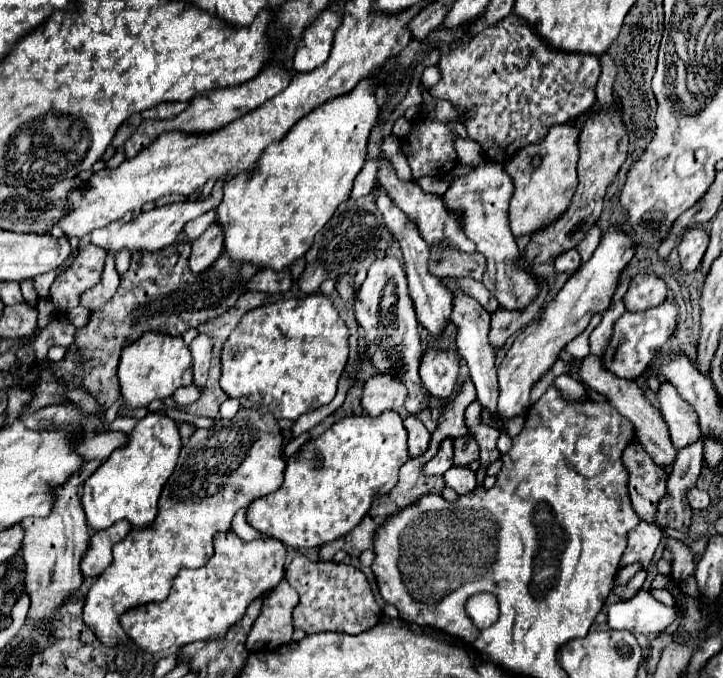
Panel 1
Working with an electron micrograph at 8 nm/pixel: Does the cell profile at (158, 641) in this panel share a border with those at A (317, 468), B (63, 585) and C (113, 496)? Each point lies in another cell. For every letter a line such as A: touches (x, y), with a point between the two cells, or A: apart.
A: touches (275, 539)
B: apart
C: apart

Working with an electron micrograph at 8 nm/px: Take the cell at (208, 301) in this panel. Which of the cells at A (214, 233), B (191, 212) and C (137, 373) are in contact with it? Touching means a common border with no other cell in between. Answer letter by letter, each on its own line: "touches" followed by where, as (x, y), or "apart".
A: touches (205, 268)
B: touches (157, 250)
C: touches (135, 340)

